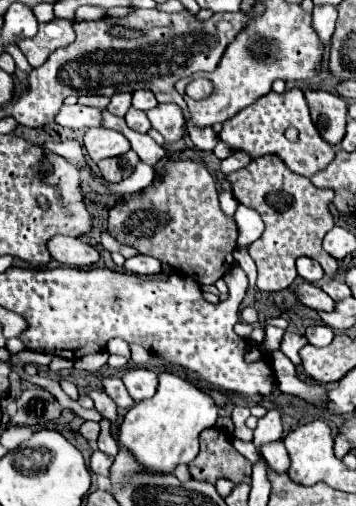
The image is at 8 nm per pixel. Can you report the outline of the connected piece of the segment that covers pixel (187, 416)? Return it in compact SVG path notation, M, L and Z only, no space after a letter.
M164 372L158 378L160 384L154 398L144 400L126 412L116 442L134 456L146 474L172 474L178 464L188 464L196 458L198 436L216 422L218 406L202 390L174 374Z

